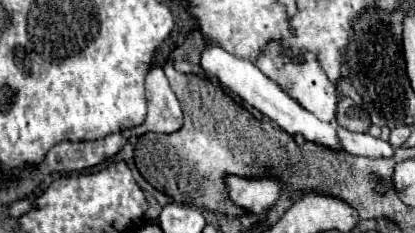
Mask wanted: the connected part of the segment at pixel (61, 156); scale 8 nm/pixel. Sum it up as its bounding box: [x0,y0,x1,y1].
[40,131,128,173]

